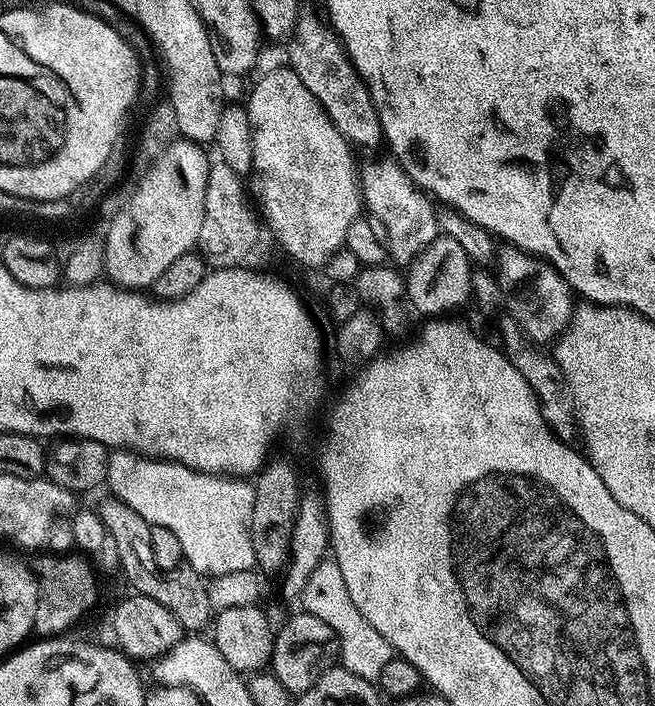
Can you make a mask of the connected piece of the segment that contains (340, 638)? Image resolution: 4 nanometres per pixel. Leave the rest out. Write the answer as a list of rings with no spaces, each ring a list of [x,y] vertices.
[[[325,558],[314,568],[314,573],[310,574],[306,586],[300,591],[300,598],[303,611],[326,623],[335,633],[341,665],[360,678],[377,681],[382,667],[394,658],[393,646],[362,617],[361,611],[350,598],[346,582],[343,581],[342,570],[338,568],[335,559]]]

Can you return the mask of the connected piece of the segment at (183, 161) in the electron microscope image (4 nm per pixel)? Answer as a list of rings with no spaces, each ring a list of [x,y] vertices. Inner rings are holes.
[[[180,138],[139,177],[140,189],[127,197],[123,209],[114,216],[105,242],[104,271],[113,285],[124,290],[147,289],[174,258],[197,247],[206,202],[207,172],[205,149],[199,143]]]

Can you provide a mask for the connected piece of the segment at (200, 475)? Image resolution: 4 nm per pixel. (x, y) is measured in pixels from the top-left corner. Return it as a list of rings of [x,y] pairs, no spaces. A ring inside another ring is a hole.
[[[116,450],[108,457],[108,478],[106,484],[107,487],[112,487],[111,495],[115,499],[121,500],[126,506],[130,506],[130,510],[134,510],[134,514],[138,514],[147,524],[151,524],[153,529],[160,530],[160,528],[165,528],[176,539],[176,544],[180,547],[181,554],[188,559],[186,564],[191,571],[198,572],[205,578],[213,578],[215,576],[235,574],[239,571],[250,571],[256,568],[256,555],[254,554],[254,546],[252,545],[254,487],[247,479],[229,478],[223,474],[213,474],[210,472],[195,472],[192,468],[188,468],[184,464],[149,458],[127,450]]]

